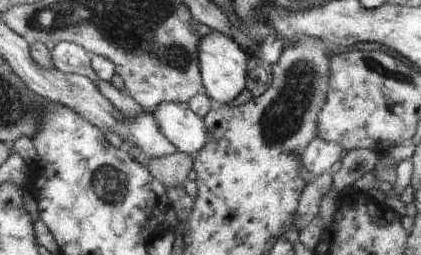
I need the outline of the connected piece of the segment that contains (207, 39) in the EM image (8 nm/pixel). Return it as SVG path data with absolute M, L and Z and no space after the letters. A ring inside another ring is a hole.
M213 31L203 36L199 43L199 63L202 65L202 79L205 93L223 105L234 100L246 88L246 56L240 50L240 46L234 42L234 38L226 36L224 32Z

